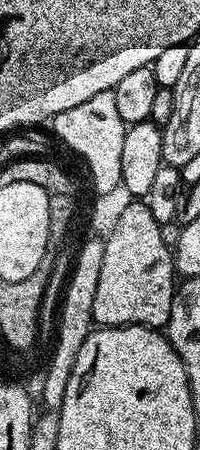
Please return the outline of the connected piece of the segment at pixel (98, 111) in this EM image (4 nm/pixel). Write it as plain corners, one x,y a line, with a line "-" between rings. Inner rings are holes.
113,91
96,93
96,97
88,97
88,101
75,105
73,109
64,109
64,113
56,113
52,126
59,141
64,146
71,147
86,162
97,194
109,193
121,184
120,157
124,150
124,133
128,125
120,121

